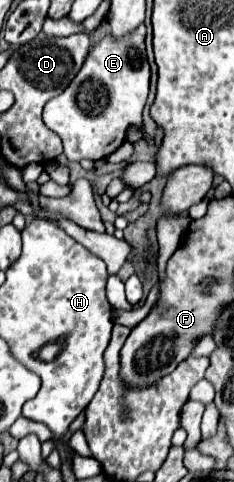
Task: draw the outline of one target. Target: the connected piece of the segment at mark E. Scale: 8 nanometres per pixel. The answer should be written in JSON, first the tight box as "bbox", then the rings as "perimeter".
{"bbox":[44,25,150,161],"perimeter":[[[140,25],[122,41],[106,35],[90,53],[70,85],[44,107],[44,123],[60,135],[68,161],[98,161],[114,153],[130,127],[142,127],[142,109],[150,91],[150,65],[144,47],[146,27]]]}

